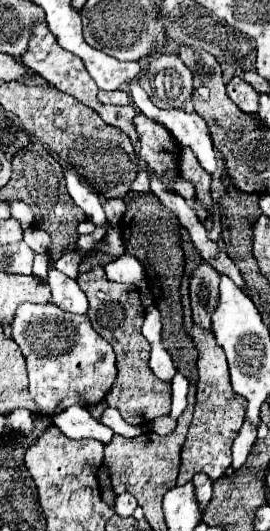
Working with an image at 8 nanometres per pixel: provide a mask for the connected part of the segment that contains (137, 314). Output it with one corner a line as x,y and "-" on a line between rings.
96,267
90,273
80,273
76,277
76,283
88,297
88,319
96,333
104,337
112,347
116,355
116,369
118,375
106,395
106,403
110,407
116,407
124,421
130,425
148,425
152,419
170,415
172,399
170,399
170,385
162,383
154,377
154,373
148,367
150,357
150,343
140,335
140,327
144,321
144,307
140,305
140,293
132,285
124,283
112,283
104,275
104,267

